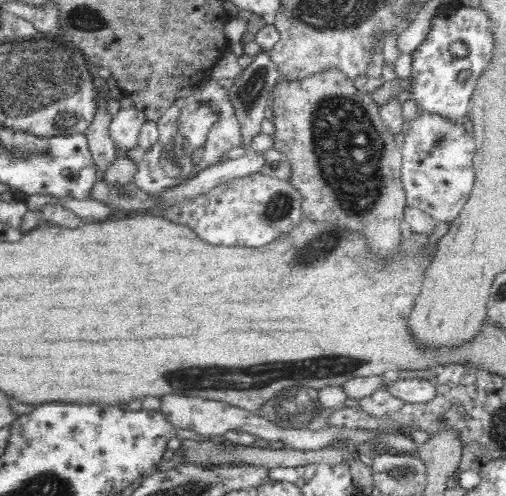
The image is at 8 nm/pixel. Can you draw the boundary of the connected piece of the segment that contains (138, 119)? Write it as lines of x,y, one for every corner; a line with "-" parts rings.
135,107
120,108
112,118
109,131
121,153
137,148
142,124
146,121
143,111

